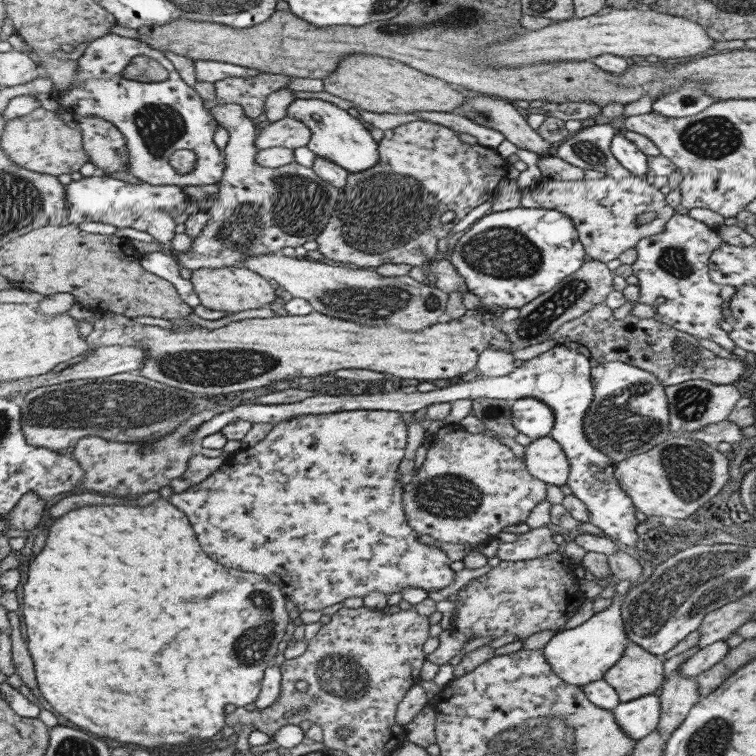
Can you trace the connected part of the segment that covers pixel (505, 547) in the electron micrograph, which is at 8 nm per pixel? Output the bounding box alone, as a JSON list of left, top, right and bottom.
[498,527,558,561]

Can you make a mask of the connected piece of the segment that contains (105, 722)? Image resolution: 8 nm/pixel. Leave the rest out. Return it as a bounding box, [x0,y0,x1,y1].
[22,500,290,746]

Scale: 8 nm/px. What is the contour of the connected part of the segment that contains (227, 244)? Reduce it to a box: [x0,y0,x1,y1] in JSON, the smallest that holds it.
[176,104,341,270]

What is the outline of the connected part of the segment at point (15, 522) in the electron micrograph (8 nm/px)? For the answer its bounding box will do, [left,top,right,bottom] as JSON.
[5,492,46,530]

